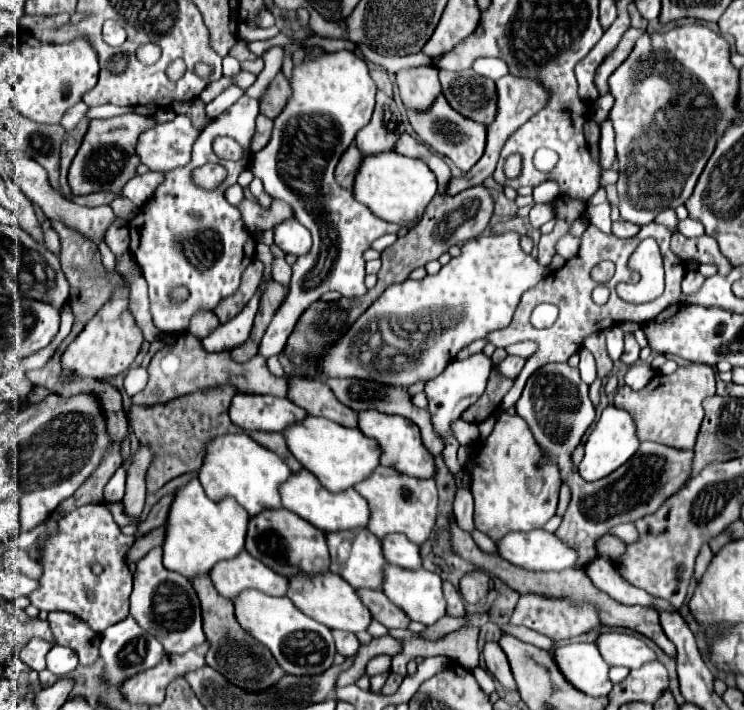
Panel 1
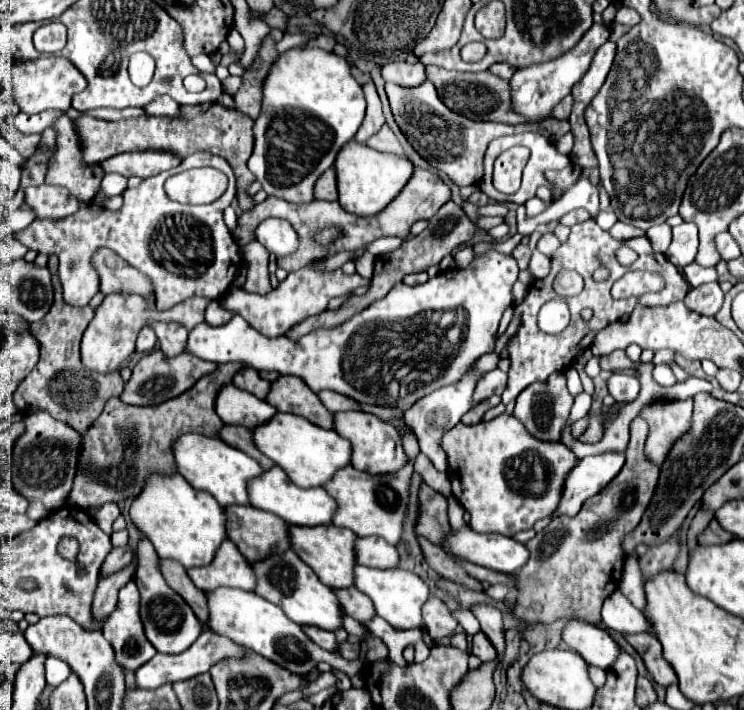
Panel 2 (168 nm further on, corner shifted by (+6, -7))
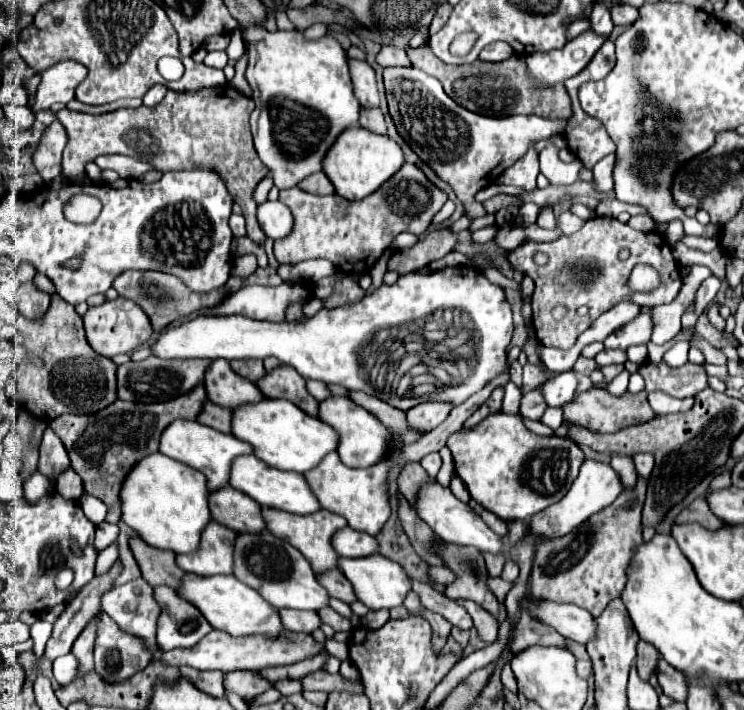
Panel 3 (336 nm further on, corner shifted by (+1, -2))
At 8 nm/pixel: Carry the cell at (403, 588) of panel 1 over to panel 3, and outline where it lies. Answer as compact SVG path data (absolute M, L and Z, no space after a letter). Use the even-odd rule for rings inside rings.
M370 554L366 558L338 558L338 568L352 584L356 598L370 610L402 606L402 598L410 592L408 574L404 572L404 568L382 554Z

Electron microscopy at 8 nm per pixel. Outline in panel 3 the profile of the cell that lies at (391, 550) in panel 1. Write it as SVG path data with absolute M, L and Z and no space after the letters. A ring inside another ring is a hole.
M348 526L342 530L336 530L332 536L332 548L338 556L346 558L362 558L368 554L374 554L378 550L378 544L374 536L362 534L356 530L350 530Z

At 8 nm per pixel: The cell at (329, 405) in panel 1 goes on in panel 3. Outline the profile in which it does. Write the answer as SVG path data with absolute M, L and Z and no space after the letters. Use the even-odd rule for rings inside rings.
M282 364L270 372L266 372L258 382L258 390L266 398L286 398L304 410L310 416L318 414L318 400L312 398L306 390L306 380L290 366Z

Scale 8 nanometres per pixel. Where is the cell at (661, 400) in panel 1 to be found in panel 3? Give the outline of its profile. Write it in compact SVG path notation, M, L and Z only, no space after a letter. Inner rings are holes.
M636 454L632 460L634 460L634 466L636 466L636 472L638 472L638 476L642 476L642 478L648 478L648 476L650 476L650 472L652 472L654 456L652 456L652 454Z

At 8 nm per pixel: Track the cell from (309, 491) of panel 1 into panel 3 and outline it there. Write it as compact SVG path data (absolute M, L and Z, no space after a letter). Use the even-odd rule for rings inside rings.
M252 454L234 458L234 462L230 466L230 486L248 494L262 508L268 506L268 508L286 510L286 512L292 512L292 514L310 514L314 510L320 510L318 500L314 498L314 494L310 494L310 488L306 486L306 480L302 478L302 474L272 468Z

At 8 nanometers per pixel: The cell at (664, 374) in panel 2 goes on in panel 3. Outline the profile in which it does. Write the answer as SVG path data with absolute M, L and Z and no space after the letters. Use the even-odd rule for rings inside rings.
M680 342L680 344L672 346L672 348L664 354L664 362L666 362L668 366L674 366L674 368L686 364L686 362L688 362L688 348L690 348L688 342Z

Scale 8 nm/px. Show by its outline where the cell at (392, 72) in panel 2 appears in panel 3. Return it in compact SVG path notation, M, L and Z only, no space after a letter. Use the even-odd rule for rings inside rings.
M382 46L380 52L376 54L376 62L386 68L386 66L410 66L410 60L402 48L396 46Z

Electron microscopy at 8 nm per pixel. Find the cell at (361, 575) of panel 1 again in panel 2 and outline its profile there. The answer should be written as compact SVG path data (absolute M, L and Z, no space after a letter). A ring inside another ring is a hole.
M329 525L329 527L289 527L289 535L293 535L293 551L305 561L331 589L345 589L355 585L353 569L357 565L355 557L355 539L357 535L345 527Z

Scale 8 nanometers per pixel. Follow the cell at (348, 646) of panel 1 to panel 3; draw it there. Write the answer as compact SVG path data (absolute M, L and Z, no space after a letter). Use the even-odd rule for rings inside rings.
M282 608L278 610L280 614L280 620L282 620L282 626L286 630L294 630L294 632L306 632L310 634L312 630L320 628L320 618L314 610L288 610L288 608Z

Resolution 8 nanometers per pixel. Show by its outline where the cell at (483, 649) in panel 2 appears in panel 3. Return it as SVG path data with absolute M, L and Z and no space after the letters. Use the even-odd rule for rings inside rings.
M456 600L456 602L462 608L466 608L466 612L472 616L474 626L476 626L480 638L486 640L486 642L494 642L496 636L498 636L498 624L496 624L496 620L490 618L490 614L482 606L478 606L476 602L470 602L470 600Z

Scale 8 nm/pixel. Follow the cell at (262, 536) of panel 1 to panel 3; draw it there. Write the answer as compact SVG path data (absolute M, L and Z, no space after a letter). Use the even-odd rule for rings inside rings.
M224 486L208 494L208 508L214 522L232 528L234 532L262 532L264 520L258 502L250 496Z

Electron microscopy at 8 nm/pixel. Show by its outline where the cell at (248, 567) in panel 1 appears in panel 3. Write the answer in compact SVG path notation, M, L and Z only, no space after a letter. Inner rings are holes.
M210 522L200 534L200 546L190 554L178 554L176 562L184 572L194 572L200 576L232 574L232 542L236 532Z

